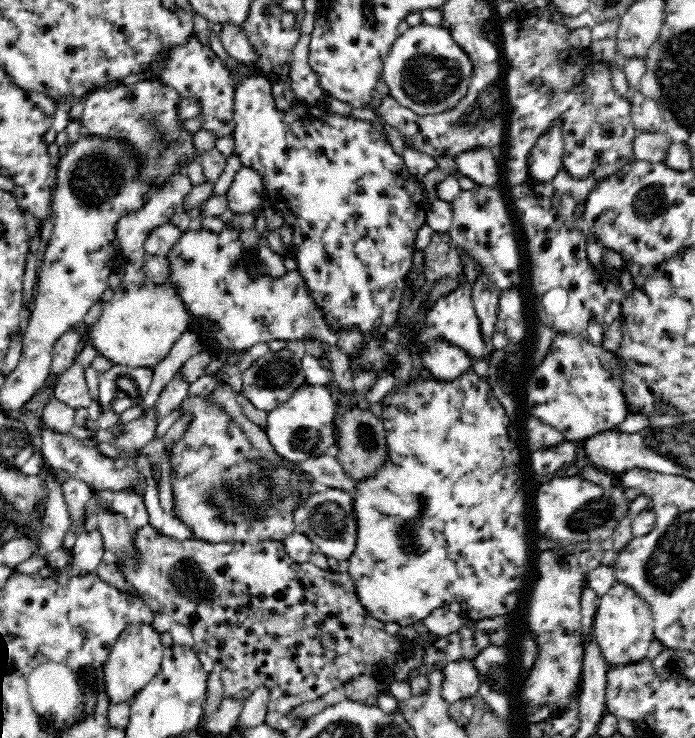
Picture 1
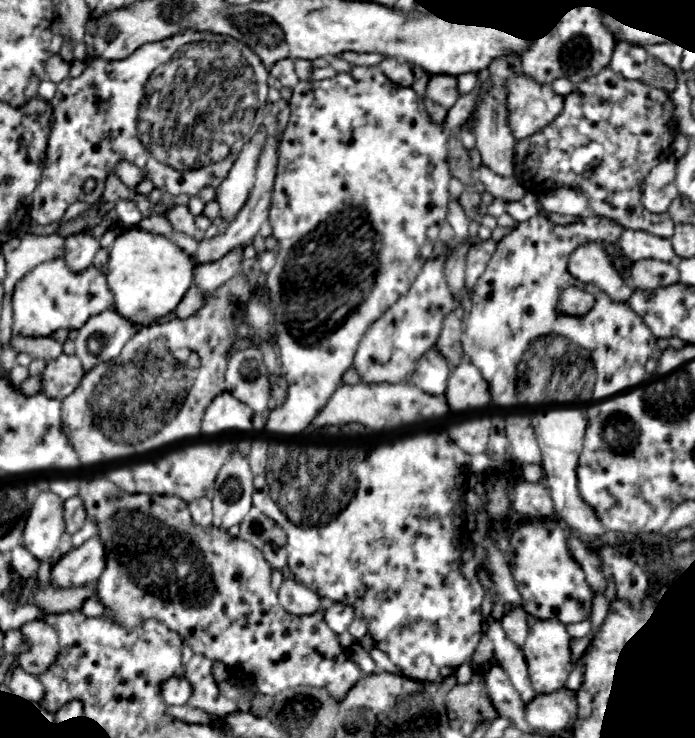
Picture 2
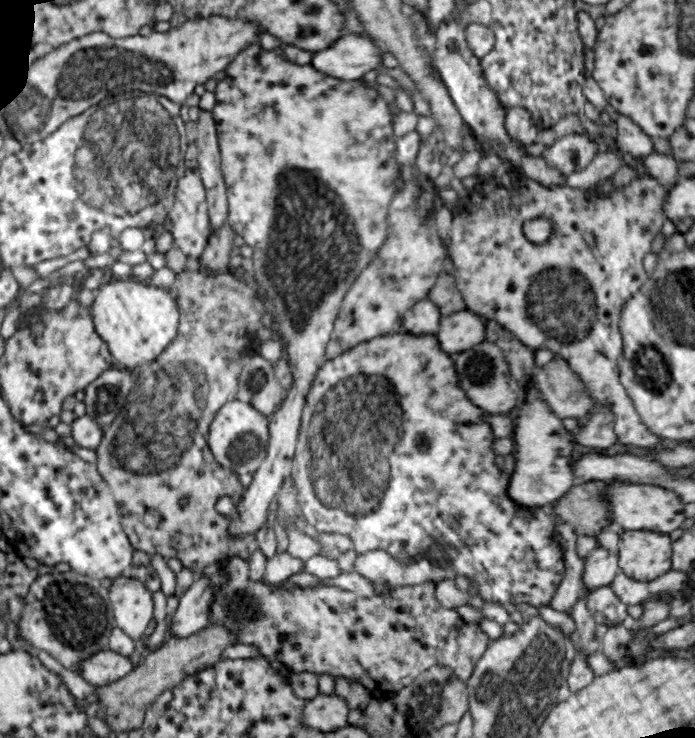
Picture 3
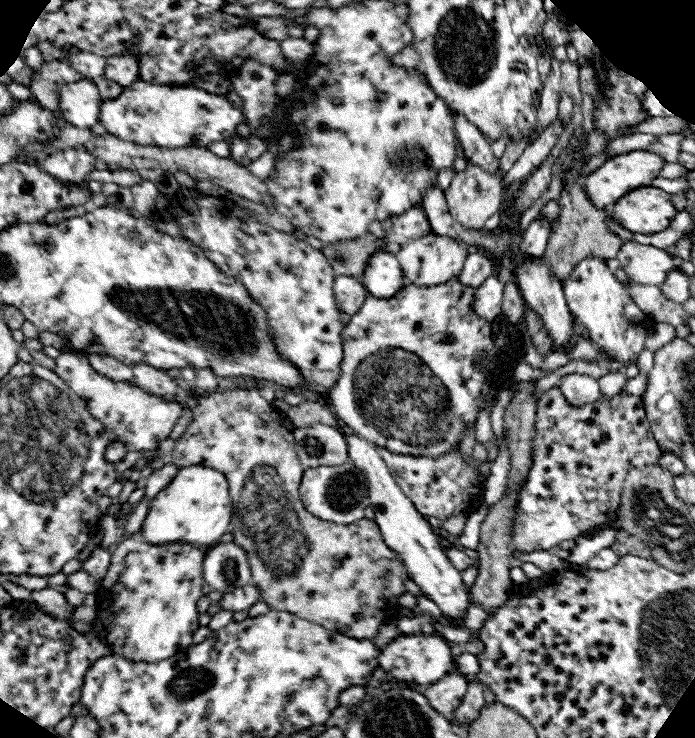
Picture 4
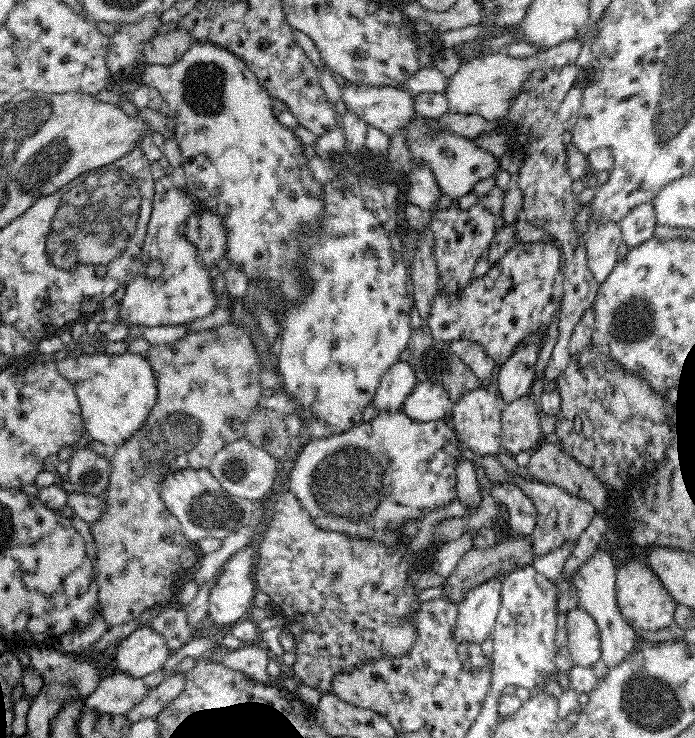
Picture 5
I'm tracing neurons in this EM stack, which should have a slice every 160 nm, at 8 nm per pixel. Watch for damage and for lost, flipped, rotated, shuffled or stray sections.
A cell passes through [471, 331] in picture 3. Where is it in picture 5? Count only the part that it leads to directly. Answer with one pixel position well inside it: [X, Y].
[428, 403]

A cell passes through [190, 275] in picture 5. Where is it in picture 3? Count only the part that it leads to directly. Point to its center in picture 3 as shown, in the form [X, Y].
[189, 223]

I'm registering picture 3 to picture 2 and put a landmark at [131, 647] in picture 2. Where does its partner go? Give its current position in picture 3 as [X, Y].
[238, 699]

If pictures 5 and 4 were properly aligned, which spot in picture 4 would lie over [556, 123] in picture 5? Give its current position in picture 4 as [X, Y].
[219, 16]

